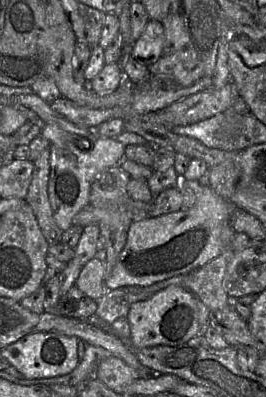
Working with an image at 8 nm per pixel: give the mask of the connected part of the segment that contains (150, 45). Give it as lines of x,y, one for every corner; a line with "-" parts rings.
150,20
137,41
131,55
140,63
150,66
164,55
165,30
162,22

